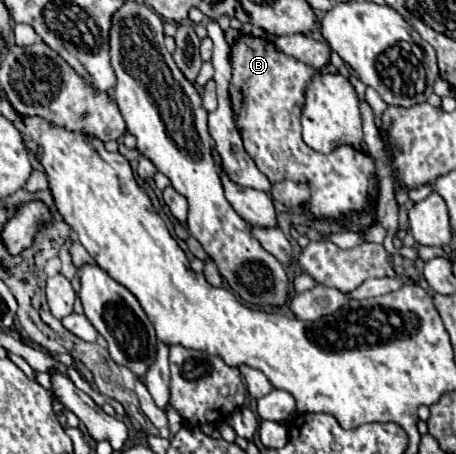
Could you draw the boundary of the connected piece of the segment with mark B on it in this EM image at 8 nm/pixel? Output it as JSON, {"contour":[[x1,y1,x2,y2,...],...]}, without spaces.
{"contour":[[241,35,231,47,231,65,231,105,245,149,257,169,271,183,283,179,307,183,311,187,309,211,317,219,335,221,343,213,365,209,379,189,373,159,347,145,325,155,301,139,299,117,305,103,303,87,313,77,313,69,301,61,293,61,289,55,277,53,271,41,251,35]]}

